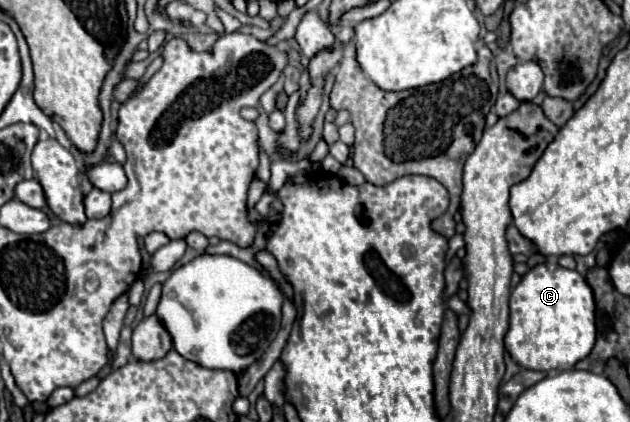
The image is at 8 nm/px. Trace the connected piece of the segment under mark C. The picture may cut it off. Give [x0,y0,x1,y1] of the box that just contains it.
[506,263,596,371]

